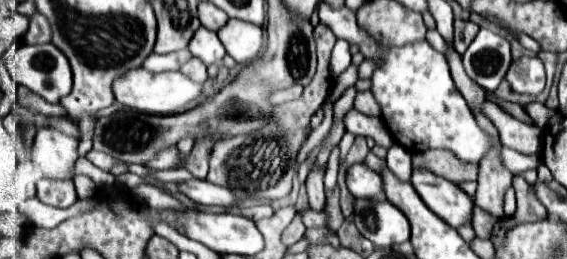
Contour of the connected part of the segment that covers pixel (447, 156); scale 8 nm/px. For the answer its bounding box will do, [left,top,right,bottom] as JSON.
[412,149,478,181]

